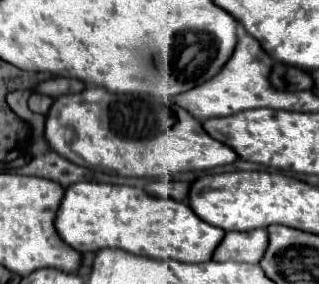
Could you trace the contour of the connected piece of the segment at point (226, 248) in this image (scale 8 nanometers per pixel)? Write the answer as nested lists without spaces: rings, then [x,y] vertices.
[[[251,230],[243,234],[237,231],[225,232],[223,242],[217,246],[213,260],[217,262],[249,262],[257,264],[269,244],[267,230]]]

